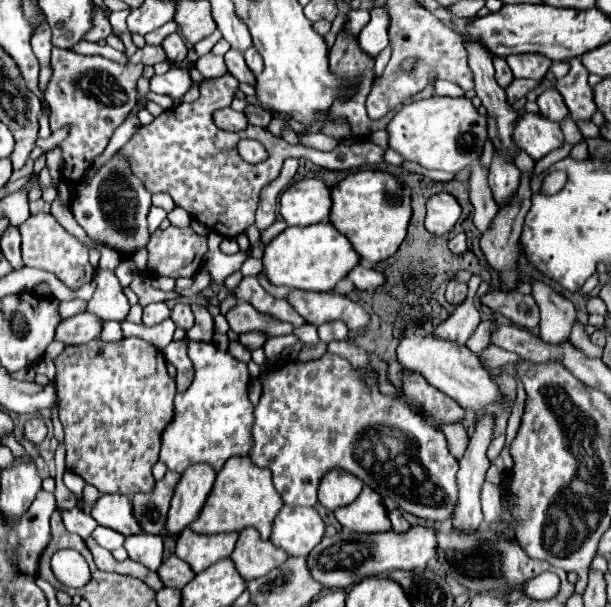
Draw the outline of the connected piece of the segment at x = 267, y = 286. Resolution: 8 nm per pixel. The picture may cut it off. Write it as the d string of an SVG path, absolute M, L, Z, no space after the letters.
M263 273L260 275L260 284L266 290L266 292L268 292L275 298L286 299L288 293L290 292L290 289L288 287L273 286L273 284L271 284L269 280L267 280L265 274Z

